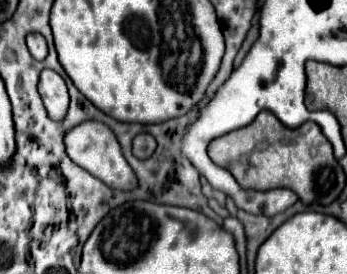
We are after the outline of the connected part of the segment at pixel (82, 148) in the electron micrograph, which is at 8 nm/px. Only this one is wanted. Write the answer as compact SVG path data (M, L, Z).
M87 120L85 124L79 124L71 132L67 132L65 144L67 144L69 158L75 164L79 164L81 168L85 168L89 174L93 174L95 178L99 178L101 182L105 182L109 188L121 190L121 192L131 192L131 190L139 188L139 180L137 180L135 172L131 170L131 166L127 164L127 160L123 158L121 146L117 144L115 134L105 124Z

